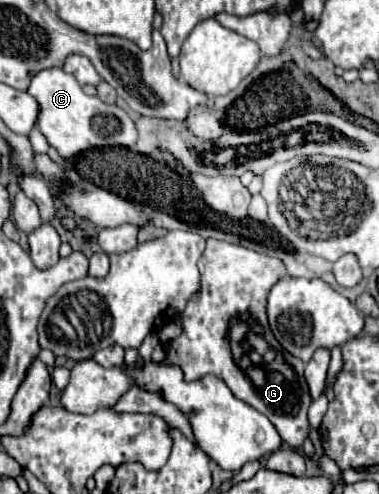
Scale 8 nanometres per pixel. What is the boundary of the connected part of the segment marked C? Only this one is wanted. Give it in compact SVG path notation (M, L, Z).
M60 67L42 69L32 75L28 93L38 101L40 113L36 127L42 131L42 135L48 139L52 147L62 157L72 157L80 151L86 151L90 147L134 147L136 145L136 129L132 119L116 105L106 105L98 101L98 97L90 97L82 91L80 83L74 79L72 73L62 71Z

